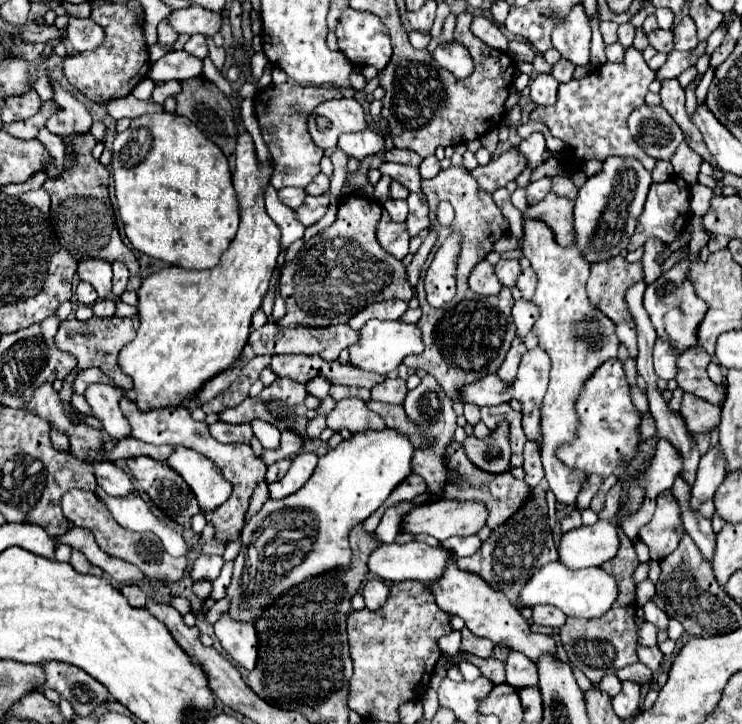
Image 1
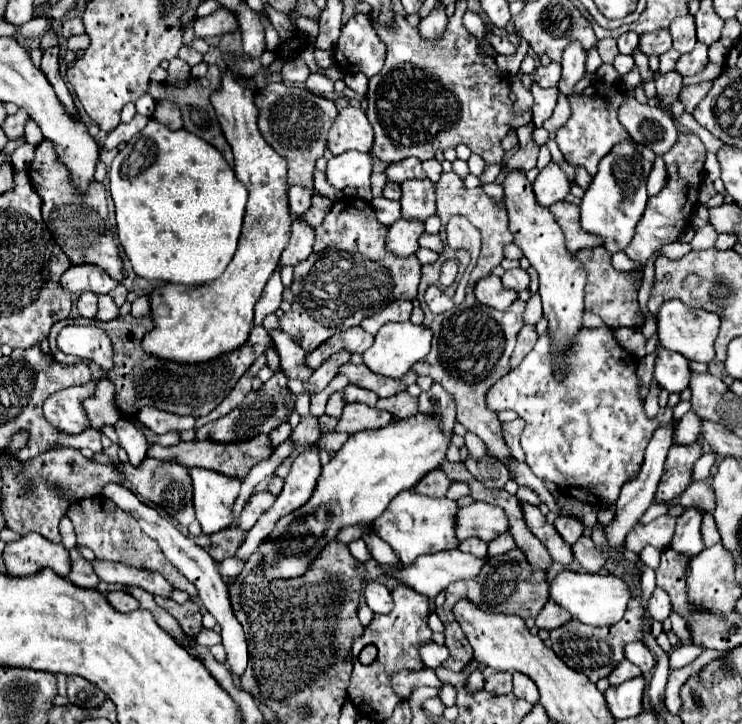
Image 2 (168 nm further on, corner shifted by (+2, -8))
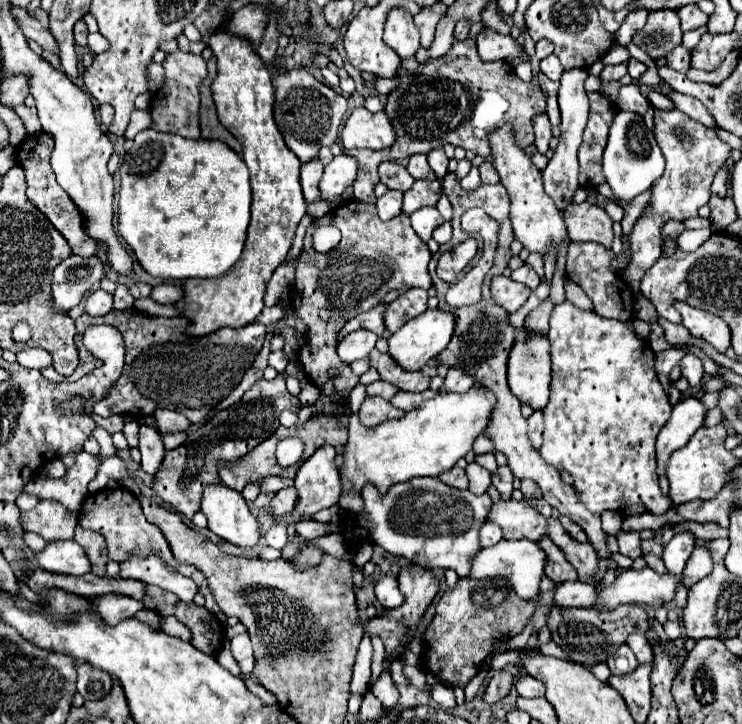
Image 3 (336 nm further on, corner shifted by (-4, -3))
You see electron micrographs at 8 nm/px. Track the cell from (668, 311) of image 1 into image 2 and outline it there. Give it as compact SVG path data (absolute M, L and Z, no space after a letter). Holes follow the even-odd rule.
M668 300L660 306L660 316L658 316L660 346L664 346L666 350L680 352L688 360L706 362L706 364L714 360L714 340L718 336L718 328L720 328L720 320L712 312L692 310L680 300Z

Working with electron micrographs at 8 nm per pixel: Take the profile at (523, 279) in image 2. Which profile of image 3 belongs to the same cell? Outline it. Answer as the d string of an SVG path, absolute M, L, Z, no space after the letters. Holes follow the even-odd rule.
M522 265L520 269L516 269L516 271L512 271L512 275L510 275L514 281L518 281L518 283L524 283L524 285L528 285L530 289L536 289L538 285L540 285L540 277L536 275L536 271L530 267L530 265Z

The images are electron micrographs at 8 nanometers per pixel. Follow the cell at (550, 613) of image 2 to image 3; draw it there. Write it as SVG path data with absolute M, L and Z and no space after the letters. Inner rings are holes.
M566 581L556 587L554 605L556 607L590 607L594 603L594 589L582 581Z

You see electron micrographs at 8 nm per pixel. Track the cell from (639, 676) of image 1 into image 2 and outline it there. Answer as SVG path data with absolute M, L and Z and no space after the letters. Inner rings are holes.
M624 658L624 660L622 660L622 662L608 674L608 680L610 680L612 686L618 686L618 684L622 684L622 682L634 678L634 676L640 676L640 674L642 674L640 668L634 666L630 660Z

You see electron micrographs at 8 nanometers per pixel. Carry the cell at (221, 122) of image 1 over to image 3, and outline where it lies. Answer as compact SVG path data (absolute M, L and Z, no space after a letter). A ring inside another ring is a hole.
M212 57L208 61L208 75L200 85L200 131L202 131L202 139L220 139L230 149L234 149L238 155L242 155L242 147L236 141L236 137L232 137L218 121L212 91L210 91L210 85L214 81L214 77L216 77L216 59Z

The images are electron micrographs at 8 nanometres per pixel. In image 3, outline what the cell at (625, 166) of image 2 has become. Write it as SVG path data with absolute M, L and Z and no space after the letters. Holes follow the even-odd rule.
M618 111L610 127L608 145L604 149L604 177L614 193L614 203L624 205L638 197L642 191L650 189L652 183L664 173L664 155L654 139L654 135L644 125L642 117L628 111Z

